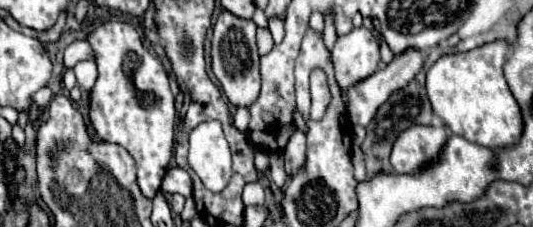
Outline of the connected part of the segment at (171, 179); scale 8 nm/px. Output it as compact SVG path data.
M171 167L165 177L163 177L163 185L161 191L165 193L181 193L183 197L191 197L193 193L193 181L189 177L189 173L181 167Z

